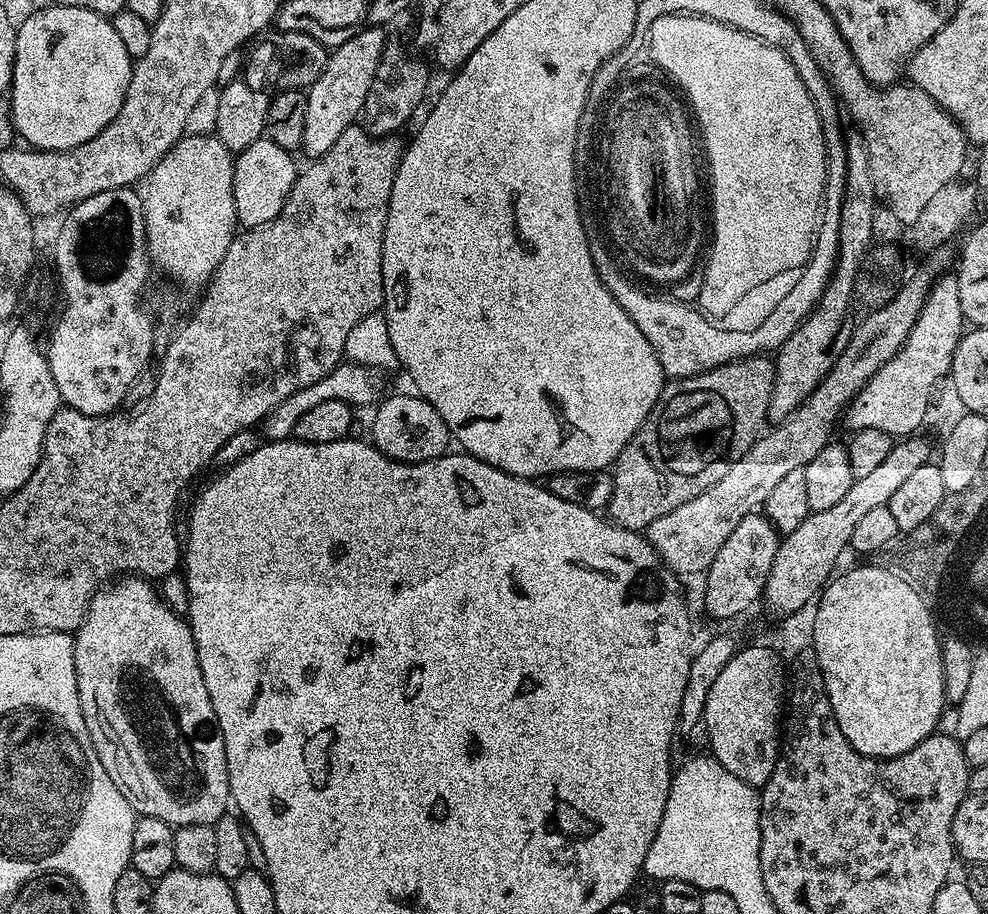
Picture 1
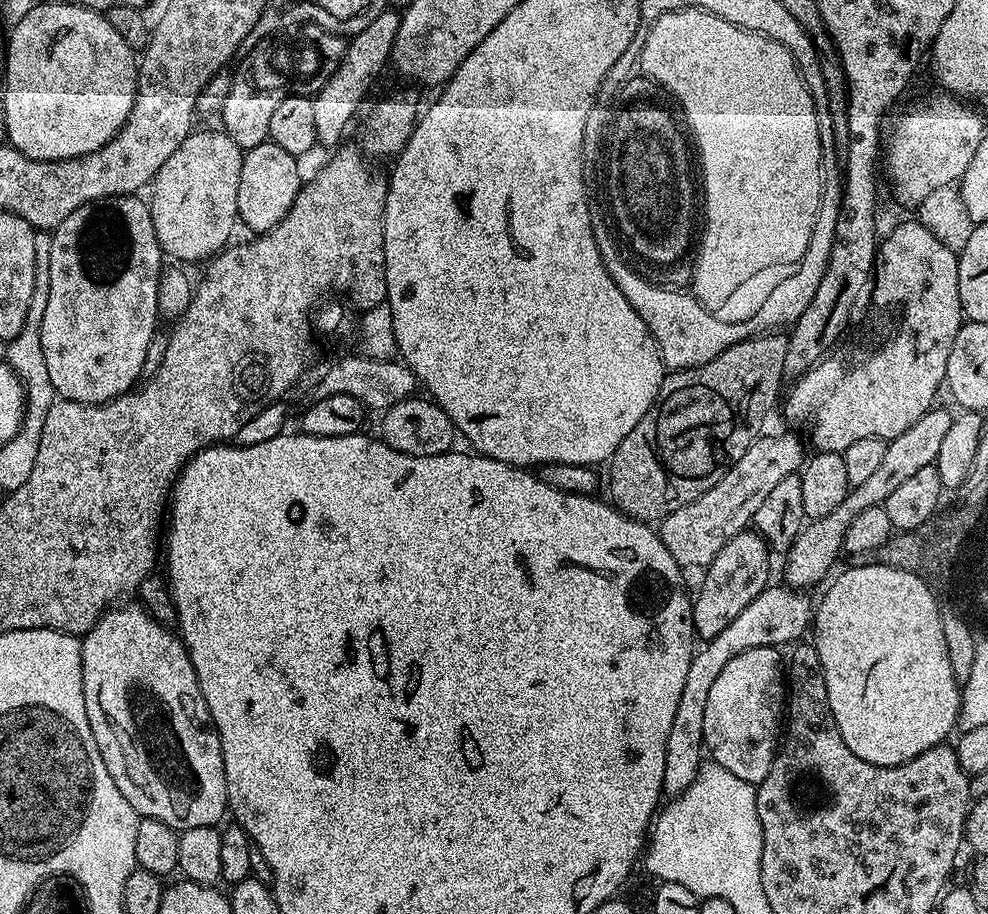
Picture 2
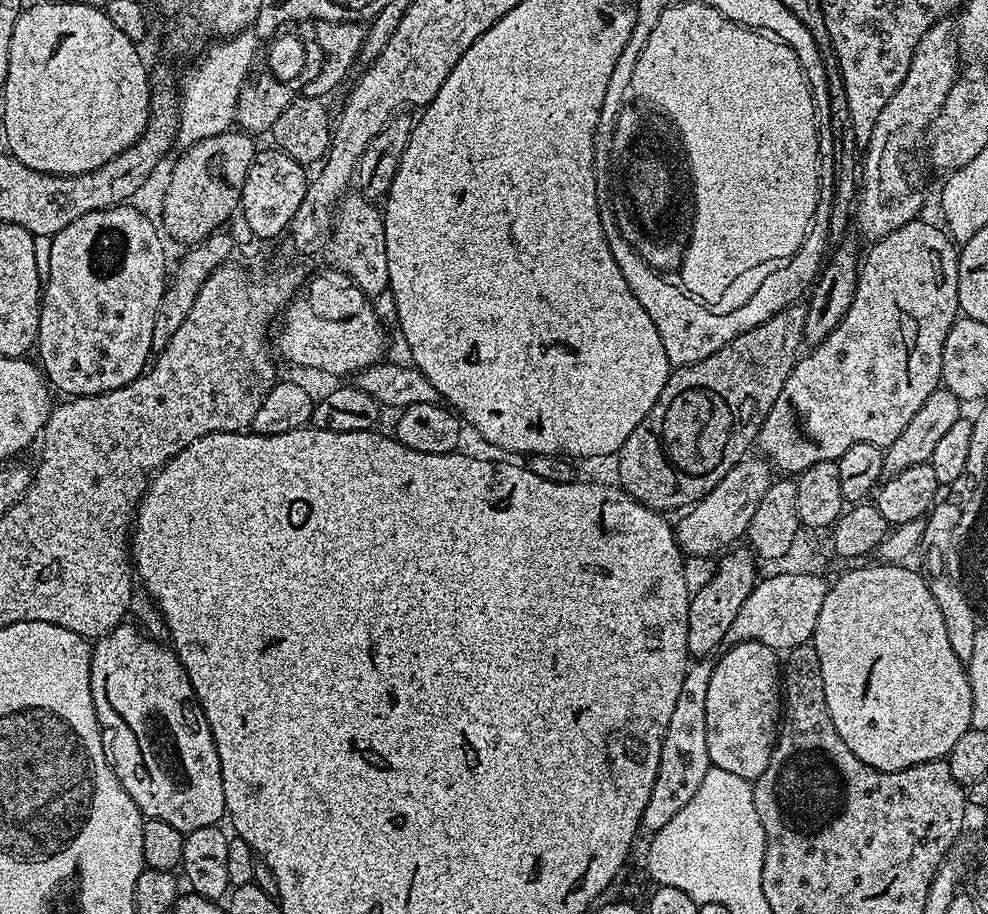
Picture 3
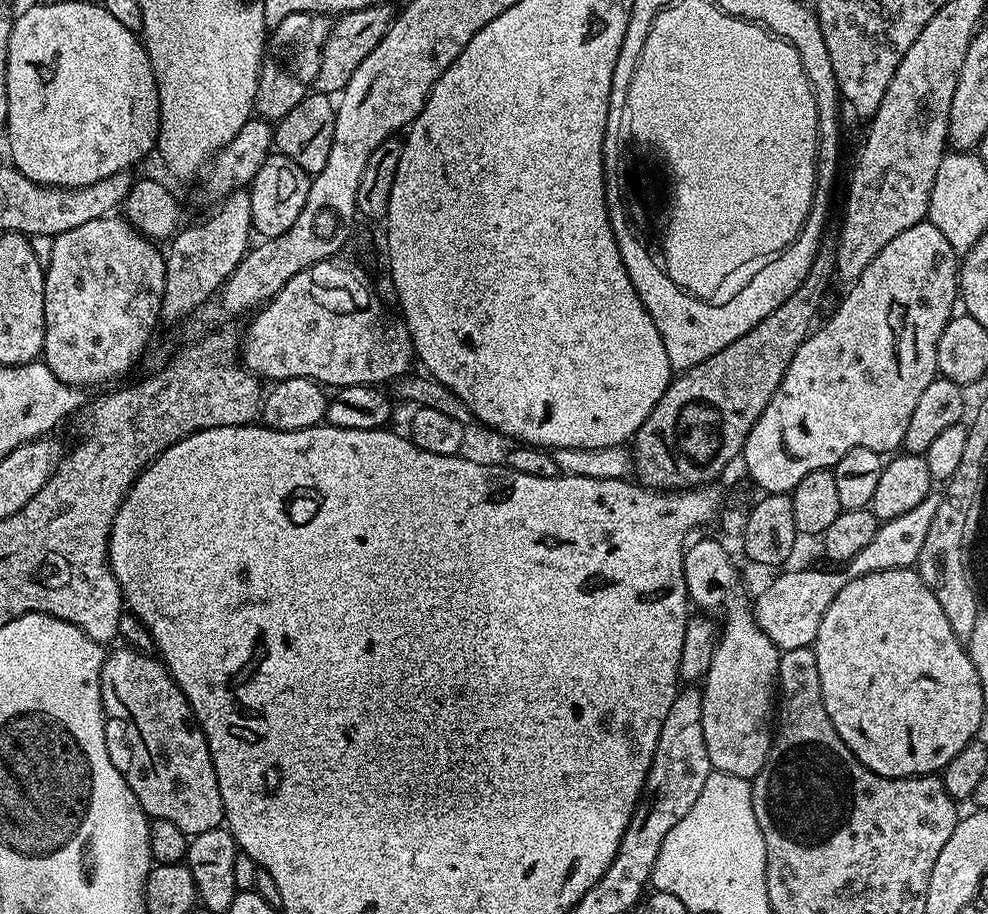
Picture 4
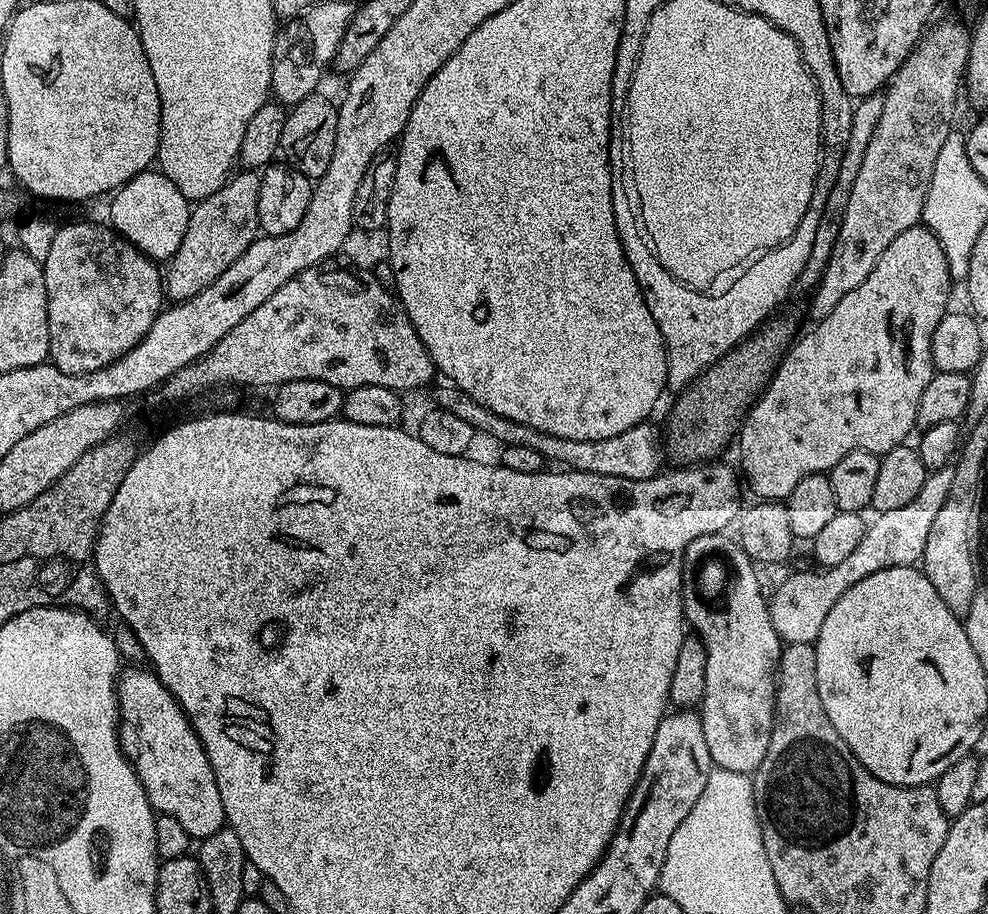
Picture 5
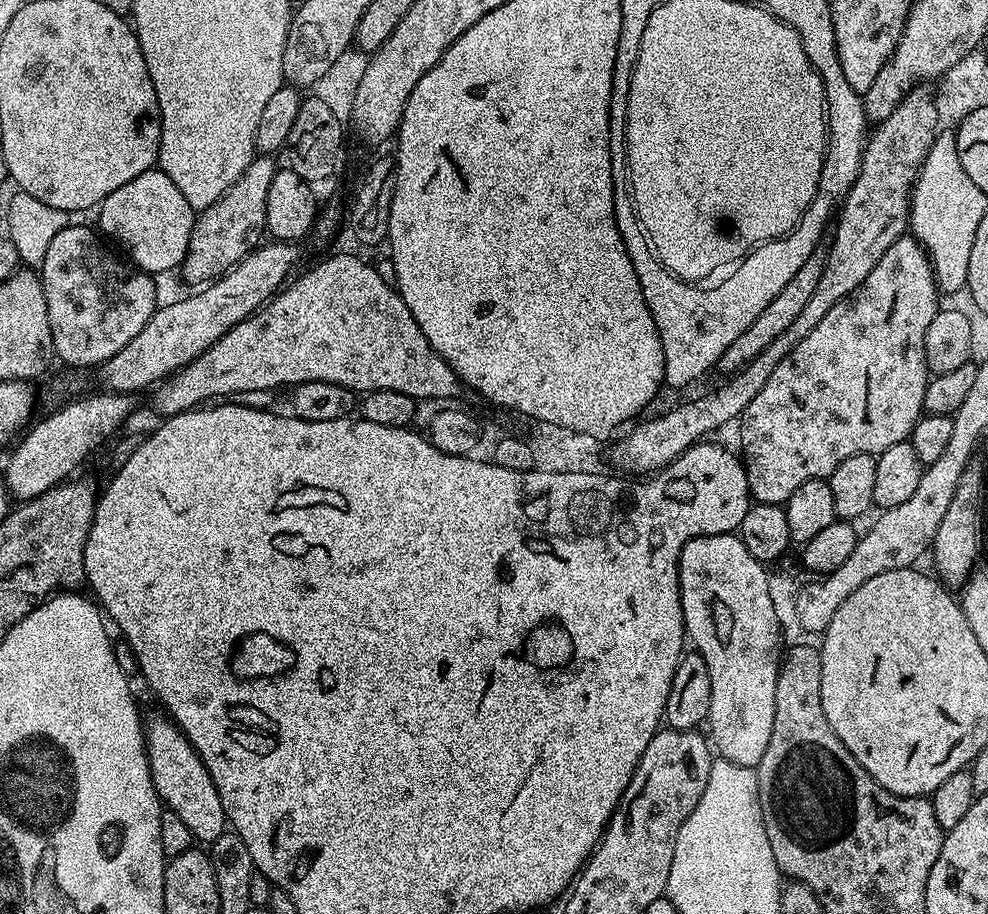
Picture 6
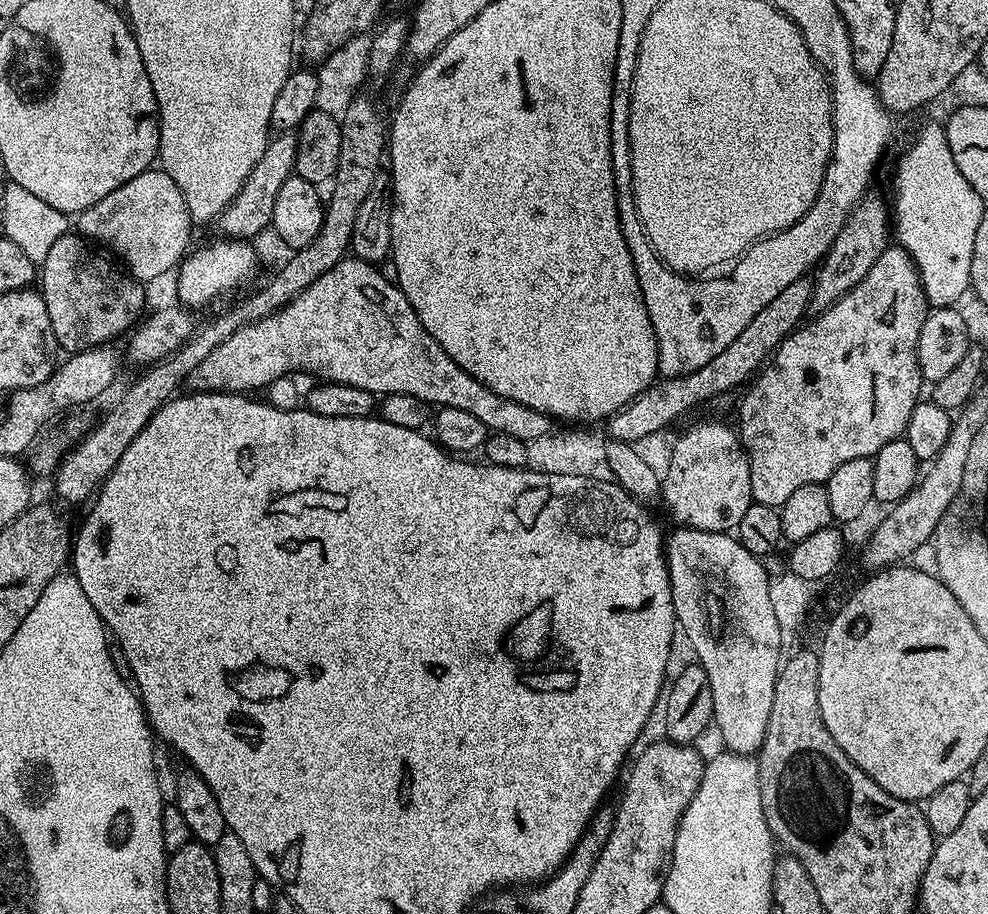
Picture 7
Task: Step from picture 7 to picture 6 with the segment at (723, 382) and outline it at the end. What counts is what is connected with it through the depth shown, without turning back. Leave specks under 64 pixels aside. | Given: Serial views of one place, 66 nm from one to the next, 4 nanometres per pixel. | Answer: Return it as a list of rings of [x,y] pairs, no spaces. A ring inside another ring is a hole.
[[[824,246],[813,250],[810,258],[806,258],[806,263],[795,272],[794,278],[790,278],[790,282],[786,282],[786,287],[774,298],[774,302],[770,302],[770,306],[766,306],[766,310],[762,310],[762,314],[758,314],[758,318],[754,318],[754,322],[750,322],[746,331],[728,347],[726,354],[722,354],[718,365],[719,371],[728,372],[727,374],[739,372],[754,358],[762,354],[770,346],[770,342],[774,342],[783,331],[793,325],[798,314],[805,309],[805,305],[809,304],[809,299],[813,297],[814,290],[817,289],[818,282],[821,281],[827,254],[828,248]]]

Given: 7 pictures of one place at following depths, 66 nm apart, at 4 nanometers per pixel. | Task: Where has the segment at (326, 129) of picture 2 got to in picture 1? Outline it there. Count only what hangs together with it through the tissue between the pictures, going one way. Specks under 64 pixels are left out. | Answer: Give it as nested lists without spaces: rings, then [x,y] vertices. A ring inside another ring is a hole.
[[[364,26],[346,42],[331,49],[322,74],[306,90],[306,127],[302,130],[300,148],[308,158],[319,158],[338,142],[342,130],[353,127],[361,119],[366,94],[370,94],[370,82],[380,65],[380,55],[390,43],[385,29],[380,26]]]

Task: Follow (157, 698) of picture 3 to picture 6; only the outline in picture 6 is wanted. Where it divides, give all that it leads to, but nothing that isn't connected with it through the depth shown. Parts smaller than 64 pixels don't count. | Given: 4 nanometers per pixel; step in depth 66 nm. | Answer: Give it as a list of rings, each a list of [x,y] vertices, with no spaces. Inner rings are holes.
[[[159,714],[152,721],[147,721],[144,729],[144,747],[148,749],[150,774],[160,795],[163,807],[169,812],[178,814],[186,826],[190,826],[190,834],[197,841],[211,842],[226,830],[222,798],[218,798],[218,790],[196,752],[196,748],[186,738],[183,730],[167,715]]]

